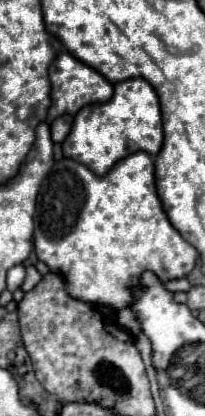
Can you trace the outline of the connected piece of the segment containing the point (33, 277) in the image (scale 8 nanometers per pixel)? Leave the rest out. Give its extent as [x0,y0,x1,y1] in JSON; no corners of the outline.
[23,266,43,292]

